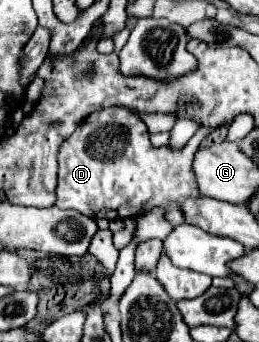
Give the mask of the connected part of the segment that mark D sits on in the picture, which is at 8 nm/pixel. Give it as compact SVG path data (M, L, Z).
M103 108L93 114L89 114L77 130L63 140L59 146L57 162L59 162L59 172L57 172L57 208L63 210L77 210L83 216L89 216L93 220L115 220L115 218L131 218L145 214L151 208L163 206L167 200L171 202L183 202L189 196L199 196L197 184L193 182L193 172L191 172L191 162L193 154L201 146L201 142L209 136L206 128L199 128L193 138L185 144L185 148L175 150L169 146L155 148L149 142L147 126L139 120L139 116L127 108Z

